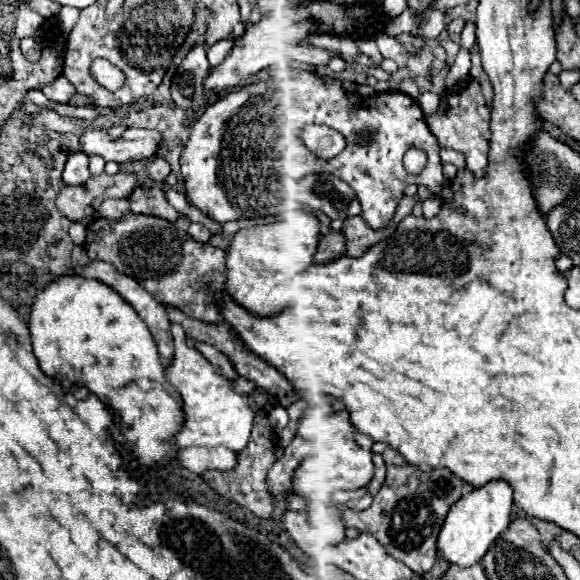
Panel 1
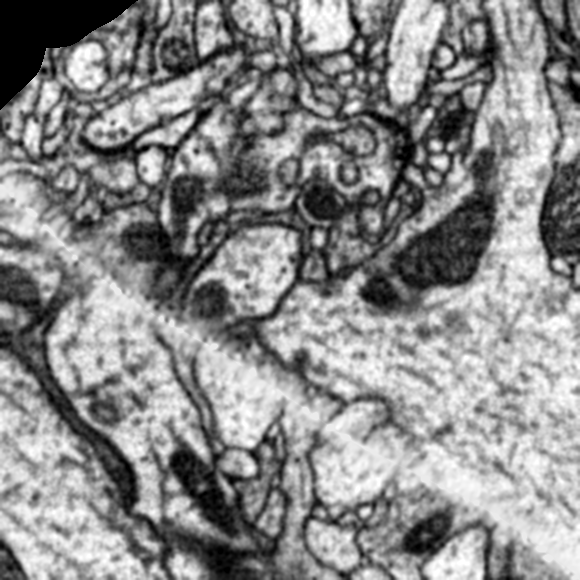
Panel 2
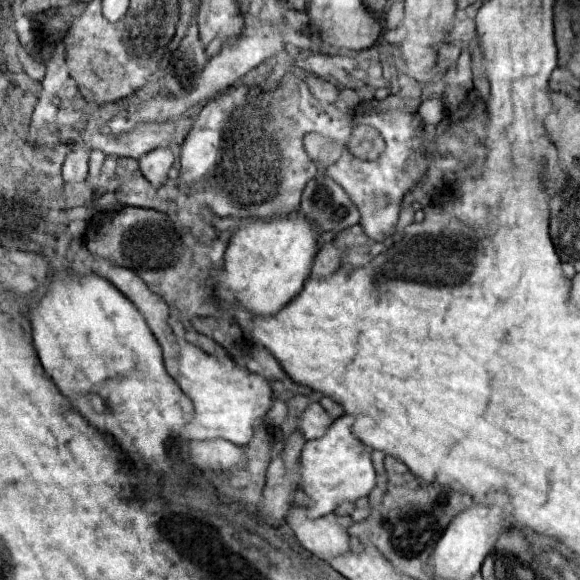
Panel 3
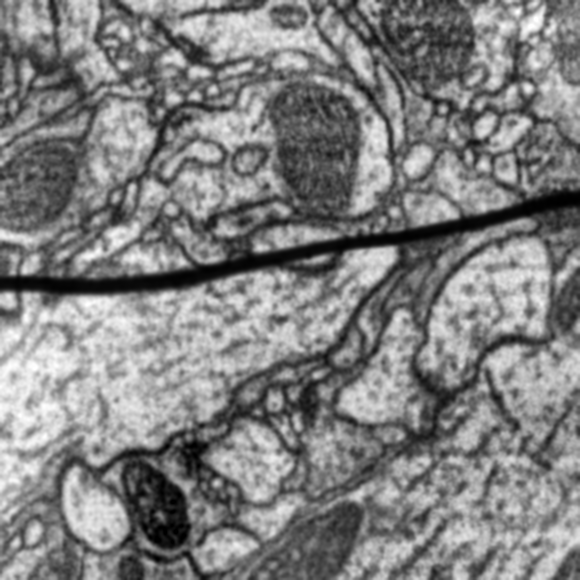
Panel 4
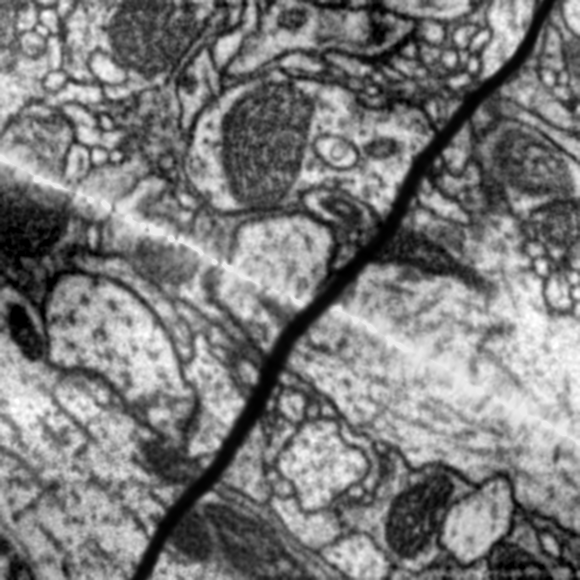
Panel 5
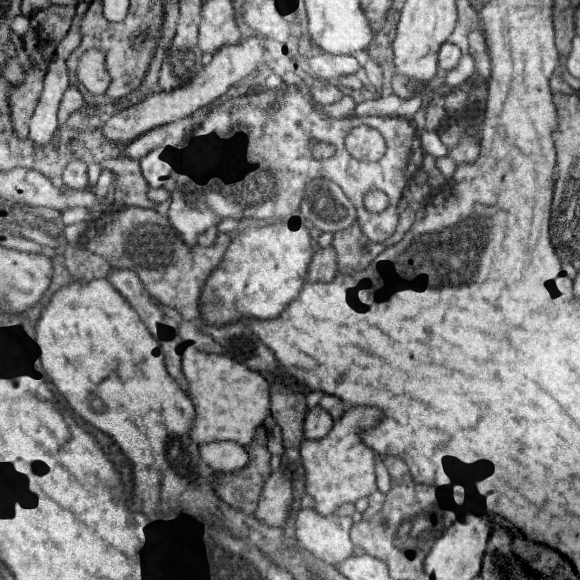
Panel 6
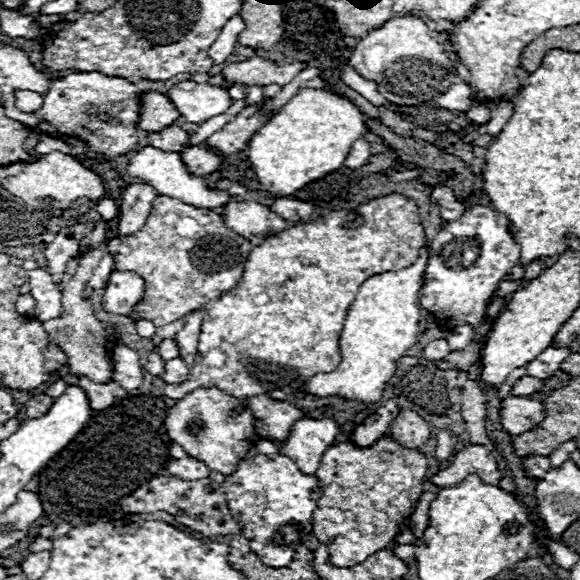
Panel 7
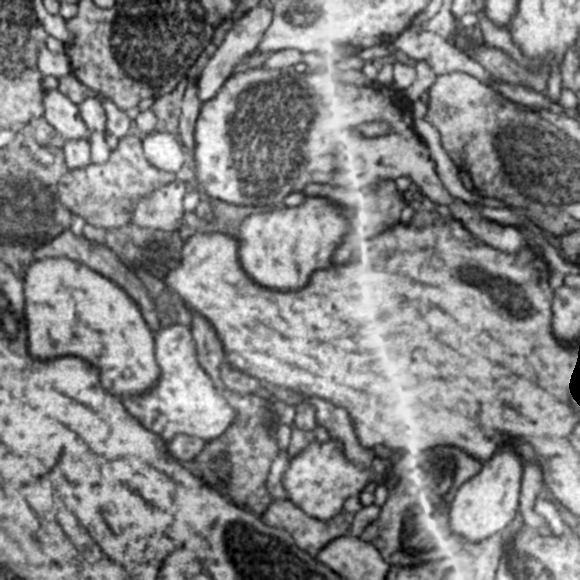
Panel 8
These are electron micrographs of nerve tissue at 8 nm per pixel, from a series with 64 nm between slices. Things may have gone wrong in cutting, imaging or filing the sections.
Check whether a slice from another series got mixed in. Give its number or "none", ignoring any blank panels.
7

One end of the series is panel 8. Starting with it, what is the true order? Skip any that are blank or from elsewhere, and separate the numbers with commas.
8, 4, 5, 1, 3, 6, 2

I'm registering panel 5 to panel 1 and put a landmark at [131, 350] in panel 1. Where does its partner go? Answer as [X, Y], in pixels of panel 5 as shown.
[153, 357]

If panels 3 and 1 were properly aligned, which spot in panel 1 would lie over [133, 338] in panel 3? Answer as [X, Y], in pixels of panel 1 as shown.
[133, 345]

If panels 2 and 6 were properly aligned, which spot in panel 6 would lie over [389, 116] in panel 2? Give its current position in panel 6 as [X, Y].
[395, 120]

